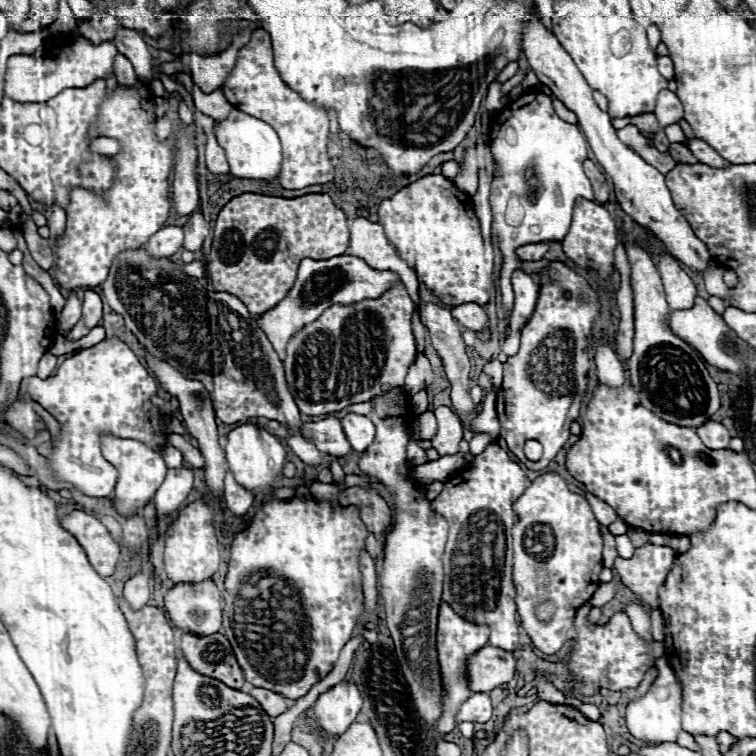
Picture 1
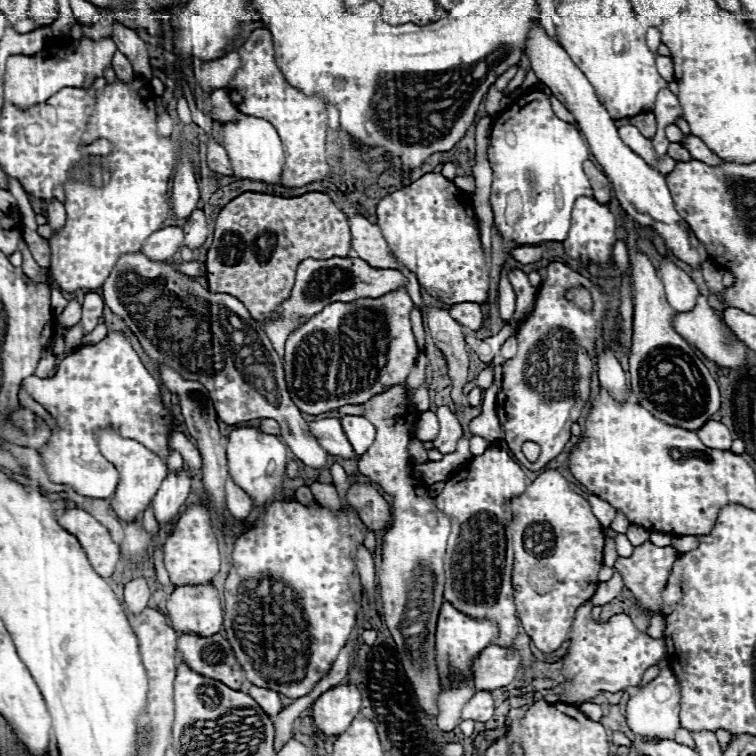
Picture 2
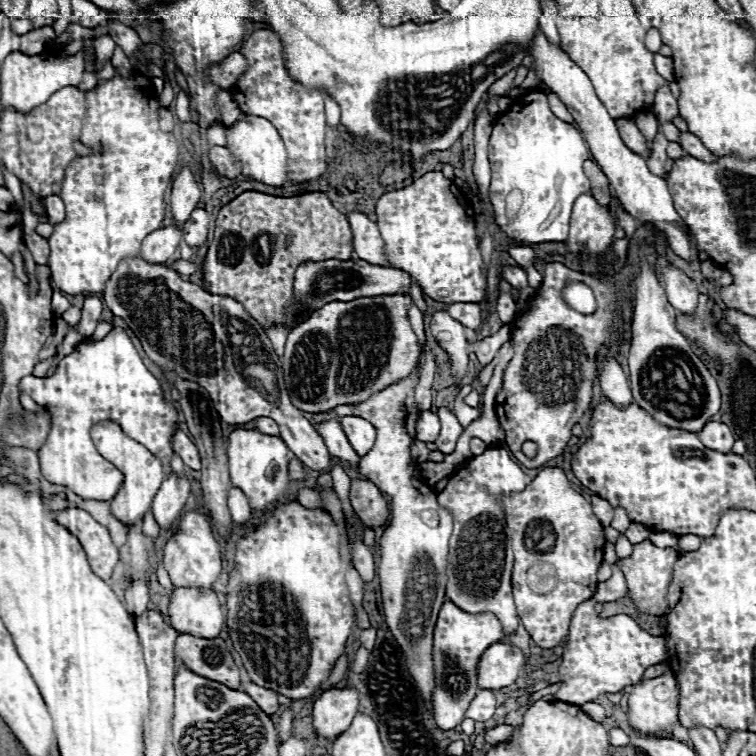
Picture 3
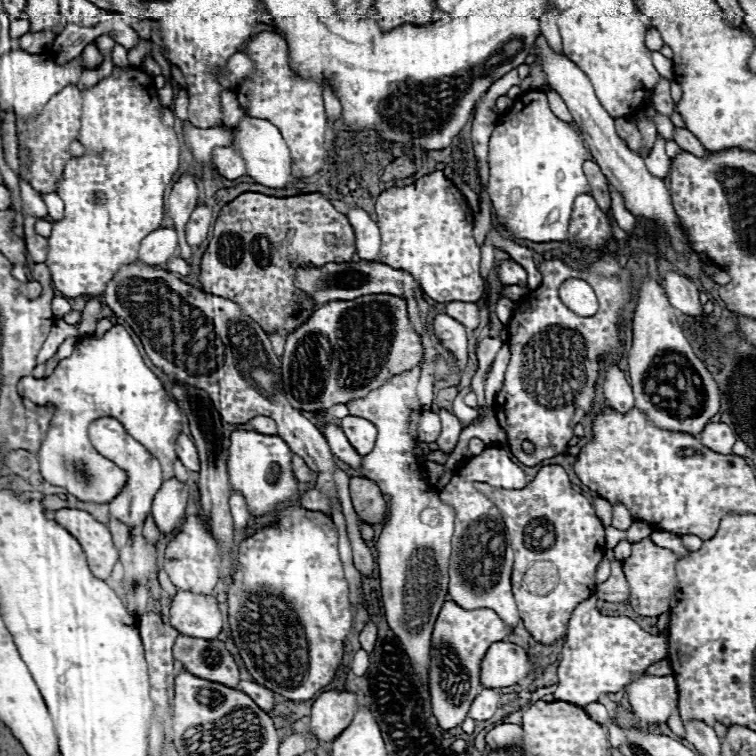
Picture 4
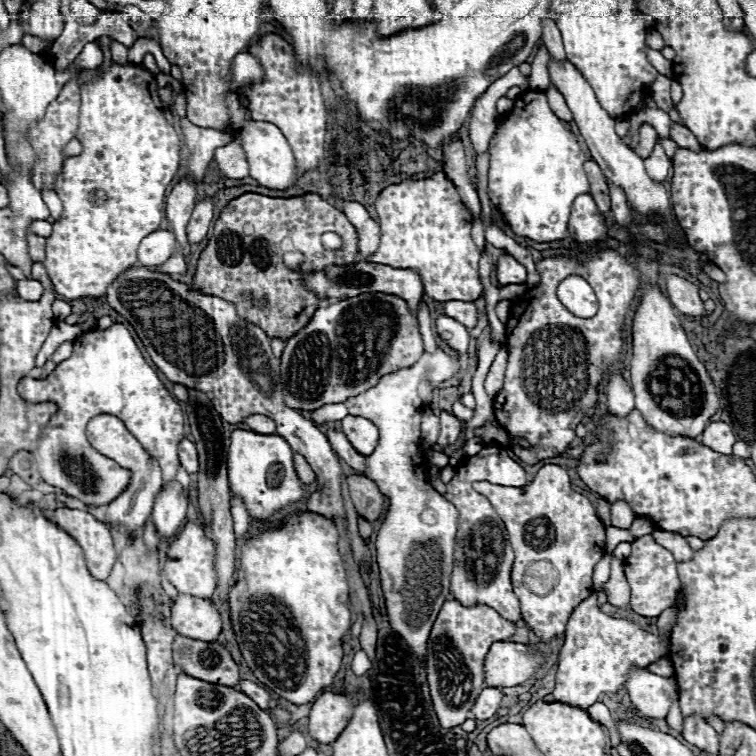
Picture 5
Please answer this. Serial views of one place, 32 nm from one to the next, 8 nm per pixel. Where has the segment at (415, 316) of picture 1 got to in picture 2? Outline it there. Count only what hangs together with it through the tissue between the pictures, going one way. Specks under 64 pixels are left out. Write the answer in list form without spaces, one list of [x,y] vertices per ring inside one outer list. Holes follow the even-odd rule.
[[[414,307],[410,313],[410,321],[412,325],[412,331],[416,334],[416,342],[418,342],[418,348],[424,350],[424,325],[422,320],[422,312],[417,307]]]

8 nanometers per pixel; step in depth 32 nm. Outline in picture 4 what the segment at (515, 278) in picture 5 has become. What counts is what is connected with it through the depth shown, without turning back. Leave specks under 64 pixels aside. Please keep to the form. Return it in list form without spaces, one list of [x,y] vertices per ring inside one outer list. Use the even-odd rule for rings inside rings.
[[[512,258],[500,260],[500,264],[498,264],[498,278],[506,286],[510,286],[510,284],[526,286],[526,270],[518,262],[514,262]]]

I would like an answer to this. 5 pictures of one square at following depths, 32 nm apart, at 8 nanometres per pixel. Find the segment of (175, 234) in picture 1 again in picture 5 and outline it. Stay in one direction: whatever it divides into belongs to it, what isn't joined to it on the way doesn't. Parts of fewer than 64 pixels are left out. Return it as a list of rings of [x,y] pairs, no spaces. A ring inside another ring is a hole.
[[[156,230],[148,234],[138,248],[138,264],[140,266],[160,266],[164,264],[176,250],[176,238],[170,230]]]

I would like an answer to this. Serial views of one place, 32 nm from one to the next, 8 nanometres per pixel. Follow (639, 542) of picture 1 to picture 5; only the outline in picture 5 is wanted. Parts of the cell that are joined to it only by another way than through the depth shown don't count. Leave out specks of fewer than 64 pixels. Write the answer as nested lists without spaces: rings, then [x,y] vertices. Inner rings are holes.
[[[636,518],[634,520],[634,524],[632,524],[632,528],[630,528],[630,532],[634,534],[634,538],[640,538],[640,536],[646,536],[646,534],[652,534],[654,532],[654,524],[652,524],[652,520],[648,520],[648,518]]]

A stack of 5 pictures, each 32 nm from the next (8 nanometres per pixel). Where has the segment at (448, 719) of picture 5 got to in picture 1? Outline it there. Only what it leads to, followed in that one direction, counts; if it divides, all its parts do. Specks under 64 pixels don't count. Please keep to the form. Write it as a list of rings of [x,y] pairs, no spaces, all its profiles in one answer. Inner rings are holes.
[[[448,604],[440,606],[436,648],[438,648],[438,666],[440,666],[442,684],[444,684],[446,694],[442,696],[442,716],[436,722],[436,728],[442,734],[454,730],[454,726],[458,724],[456,722],[456,712],[460,712],[460,704],[464,704],[464,700],[468,700],[468,696],[474,694],[470,690],[470,680],[468,680],[468,672],[466,672],[466,660],[488,644],[488,636],[490,636],[488,624],[472,624],[472,622],[464,620],[460,614],[456,614]]]

